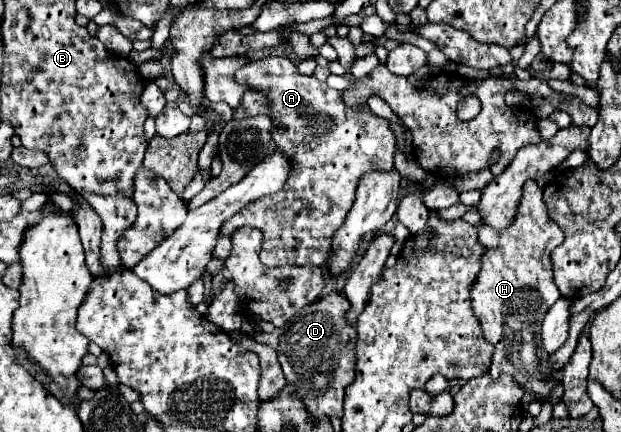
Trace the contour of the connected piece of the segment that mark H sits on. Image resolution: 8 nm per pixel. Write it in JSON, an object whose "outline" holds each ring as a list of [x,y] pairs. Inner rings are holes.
{"outline":[[[528,180],[512,226],[492,230],[480,224],[478,240],[488,252],[482,258],[482,270],[472,288],[472,306],[484,336],[496,346],[488,374],[492,380],[498,380],[500,374],[512,376],[524,390],[532,392],[536,400],[542,402],[550,398],[552,390],[560,384],[560,376],[550,372],[550,356],[540,342],[540,322],[548,306],[560,296],[552,278],[550,252],[564,242],[564,232],[548,216],[542,188],[534,180]]]}

